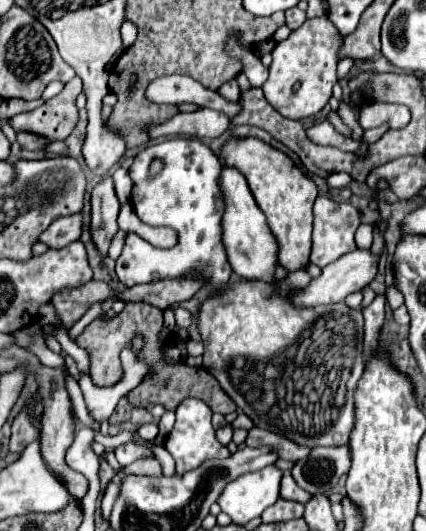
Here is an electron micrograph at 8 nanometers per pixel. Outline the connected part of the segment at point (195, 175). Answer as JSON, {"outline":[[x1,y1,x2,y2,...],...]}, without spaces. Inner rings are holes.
{"outline":[[174,138,160,144,142,148,132,166,130,178,134,178,132,208,138,218,148,226,168,226,176,230,178,244,172,248,154,248,138,234,128,234,124,250,116,260,116,276,124,286,136,286,146,282,158,282,164,278,184,278,198,274,212,292,222,290,232,274,226,248,222,242,222,216,224,196,220,188,224,164,220,158,200,140],[152,158,164,160,164,170,156,178,148,178,148,166]]}

